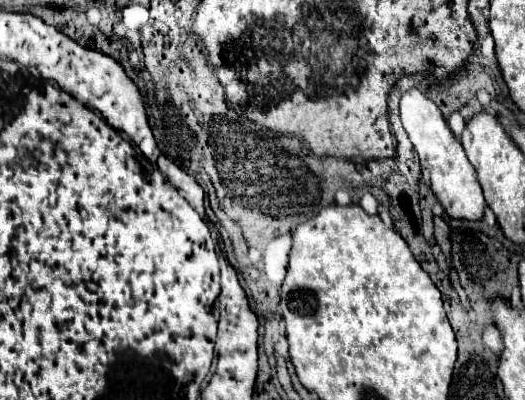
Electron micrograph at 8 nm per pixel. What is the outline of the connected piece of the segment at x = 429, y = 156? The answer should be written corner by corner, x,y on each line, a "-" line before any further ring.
409,89
401,97
401,121
403,127
419,155
421,167
429,173
431,191
435,193
437,201
443,205
445,213
453,219
467,219
467,221
479,221
485,213
485,199
483,191
477,185
475,169
467,161
467,155
463,151
463,145
455,139
451,129
447,127
447,121
443,119
439,107
429,101
419,89

